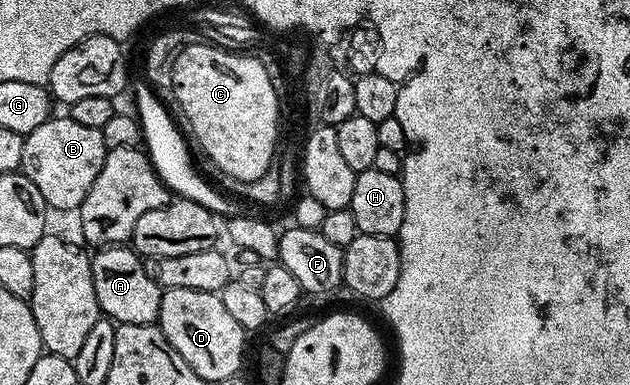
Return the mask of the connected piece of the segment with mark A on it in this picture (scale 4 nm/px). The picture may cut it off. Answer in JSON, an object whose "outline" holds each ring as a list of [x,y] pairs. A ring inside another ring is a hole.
{"outline":[[[103,246],[96,252],[91,256],[91,273],[100,313],[116,324],[156,323],[164,289],[147,273],[144,257],[131,246]]]}

